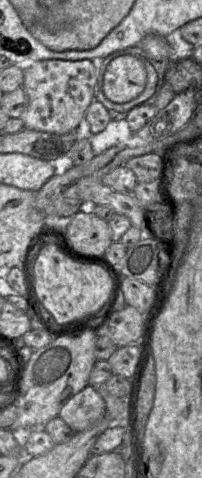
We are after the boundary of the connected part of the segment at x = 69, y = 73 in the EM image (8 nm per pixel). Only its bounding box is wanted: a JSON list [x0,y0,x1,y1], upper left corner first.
[21,59,98,134]

